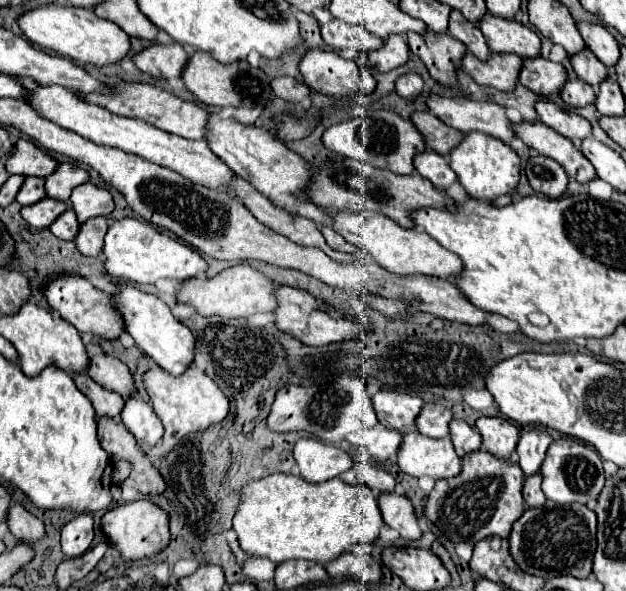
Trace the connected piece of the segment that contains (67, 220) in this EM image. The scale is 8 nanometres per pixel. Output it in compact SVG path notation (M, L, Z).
M69 208L63 216L59 216L59 220L55 220L55 224L51 224L49 230L61 240L75 240L77 232L79 232L79 220L77 220L73 208Z

